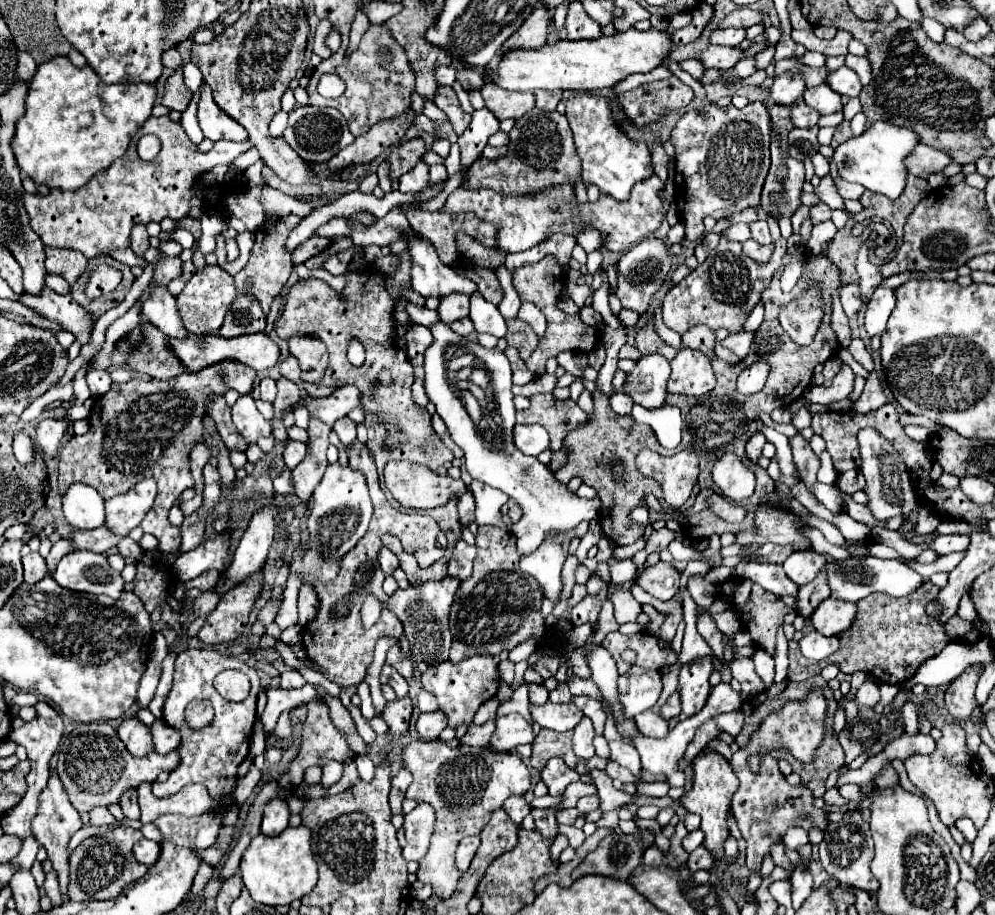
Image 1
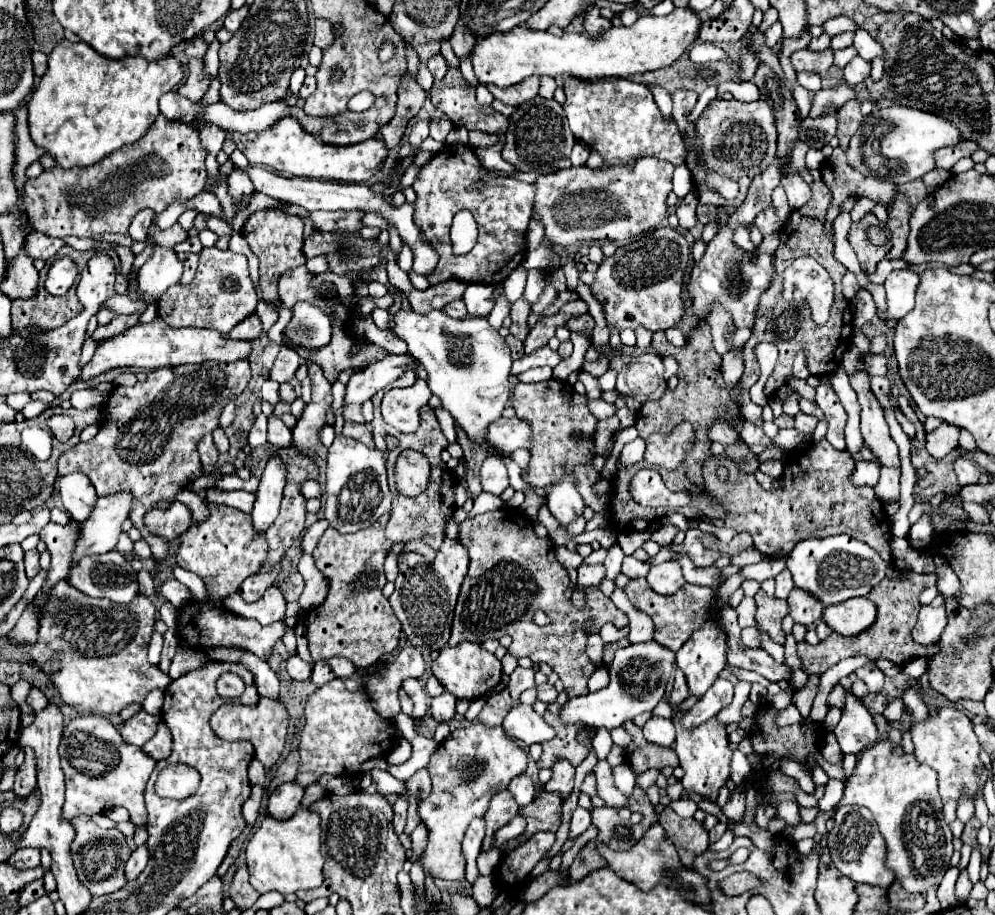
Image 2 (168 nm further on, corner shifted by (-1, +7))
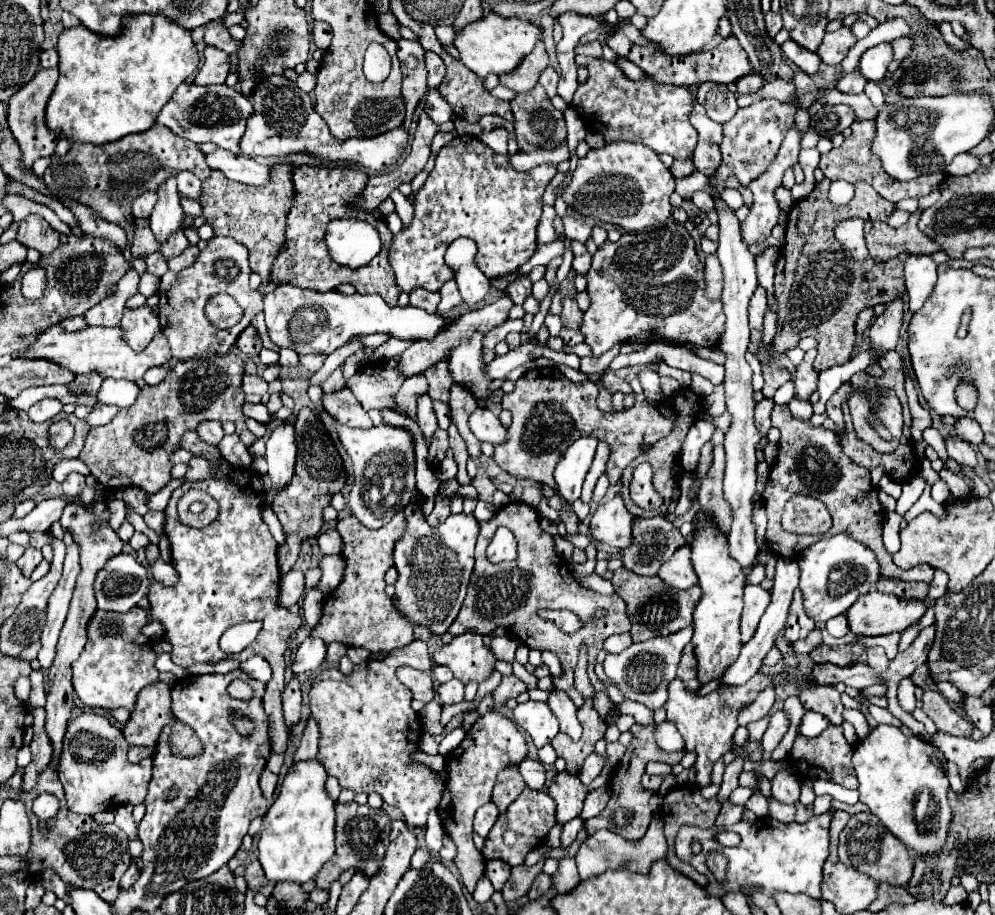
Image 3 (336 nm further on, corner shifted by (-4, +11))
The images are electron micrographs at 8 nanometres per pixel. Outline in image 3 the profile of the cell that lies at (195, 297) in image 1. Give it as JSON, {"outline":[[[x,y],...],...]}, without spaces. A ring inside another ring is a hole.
{"outline":[[[214,236],[190,268],[178,274],[168,270],[160,278],[158,318],[160,318],[162,332],[166,334],[170,342],[172,356],[176,360],[190,360],[194,356],[204,356],[204,354],[226,354],[234,346],[238,334],[250,324],[250,320],[258,312],[262,312],[262,296],[260,292],[254,292],[248,284],[250,274],[252,270],[250,270],[246,246],[242,246],[234,238]],[[222,292],[230,294],[244,310],[242,322],[238,322],[230,330],[218,330],[216,326],[210,326],[210,320],[206,318],[206,312],[204,312],[206,302],[214,294],[222,294]]]}

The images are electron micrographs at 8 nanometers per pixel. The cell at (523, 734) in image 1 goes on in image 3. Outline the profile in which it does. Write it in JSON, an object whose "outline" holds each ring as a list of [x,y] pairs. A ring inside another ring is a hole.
{"outline":[[[532,702],[518,704],[514,710],[514,720],[520,728],[524,728],[536,748],[542,748],[558,734],[558,720],[544,702]]]}

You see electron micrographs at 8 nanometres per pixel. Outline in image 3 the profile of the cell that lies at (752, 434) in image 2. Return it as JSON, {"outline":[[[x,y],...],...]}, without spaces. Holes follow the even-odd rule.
{"outline":[[[764,398],[754,408],[754,420],[756,420],[754,424],[758,426],[758,430],[760,430],[762,436],[766,436],[768,430],[772,428],[772,424],[770,424],[770,412],[772,412],[772,408],[774,408],[774,400],[770,400],[770,398]]]}

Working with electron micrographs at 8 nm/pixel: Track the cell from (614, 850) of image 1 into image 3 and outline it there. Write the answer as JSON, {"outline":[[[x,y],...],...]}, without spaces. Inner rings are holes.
{"outline":[[[634,724],[630,728],[632,732],[632,742],[630,746],[626,748],[626,754],[624,758],[620,760],[620,764],[616,766],[614,770],[614,776],[610,780],[610,800],[608,800],[608,806],[596,816],[596,818],[590,818],[584,822],[586,826],[586,832],[588,836],[594,834],[596,830],[600,828],[608,828],[608,830],[614,830],[616,834],[620,834],[622,838],[628,838],[628,840],[640,840],[650,824],[650,818],[652,818],[652,812],[650,812],[650,806],[648,806],[648,800],[652,796],[652,792],[646,792],[640,784],[640,778],[644,774],[644,768],[648,762],[652,760],[658,760],[658,762],[664,762],[670,766],[678,764],[684,756],[684,752],[664,752],[656,746],[654,742],[654,726],[644,726],[644,724]]]}

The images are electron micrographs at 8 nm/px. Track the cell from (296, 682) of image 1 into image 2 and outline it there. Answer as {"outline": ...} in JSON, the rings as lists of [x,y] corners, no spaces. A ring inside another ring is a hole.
{"outline":[[[291,656],[287,660],[287,672],[293,680],[307,680],[311,676],[311,670],[313,670],[313,664],[301,660],[299,656]]]}

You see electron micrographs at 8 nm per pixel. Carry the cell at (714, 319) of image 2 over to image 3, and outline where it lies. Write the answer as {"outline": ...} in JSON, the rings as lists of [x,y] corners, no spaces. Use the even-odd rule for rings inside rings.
{"outline":[[[716,254],[706,258],[704,272],[706,272],[706,296],[710,300],[720,300],[720,296],[722,296],[722,268],[720,268]]]}

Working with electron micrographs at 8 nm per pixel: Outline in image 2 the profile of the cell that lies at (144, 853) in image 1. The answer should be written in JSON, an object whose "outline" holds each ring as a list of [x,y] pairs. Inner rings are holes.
{"outline":[[[139,846],[131,858],[125,864],[125,876],[127,880],[135,880],[137,874],[141,874],[141,870],[147,866],[147,846]]]}

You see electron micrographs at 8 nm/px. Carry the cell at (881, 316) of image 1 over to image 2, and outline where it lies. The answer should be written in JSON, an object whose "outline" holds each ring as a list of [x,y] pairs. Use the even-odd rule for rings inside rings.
{"outline":[[[893,270],[887,276],[887,316],[889,320],[903,318],[915,306],[915,290],[919,286],[919,274],[913,270]]]}

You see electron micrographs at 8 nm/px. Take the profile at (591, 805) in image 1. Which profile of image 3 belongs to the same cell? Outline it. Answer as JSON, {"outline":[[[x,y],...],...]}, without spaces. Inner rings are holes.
{"outline":[[[594,752],[594,754],[590,754],[590,756],[586,758],[584,766],[582,766],[580,772],[578,772],[578,778],[588,786],[588,784],[602,772],[604,766],[606,766],[606,756],[600,756],[598,752]]]}

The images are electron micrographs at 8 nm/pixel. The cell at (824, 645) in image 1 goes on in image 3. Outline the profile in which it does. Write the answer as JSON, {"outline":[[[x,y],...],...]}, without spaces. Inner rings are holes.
{"outline":[[[838,616],[838,618],[830,618],[830,622],[826,622],[826,630],[834,636],[834,638],[842,638],[848,634],[848,622],[846,616]]]}

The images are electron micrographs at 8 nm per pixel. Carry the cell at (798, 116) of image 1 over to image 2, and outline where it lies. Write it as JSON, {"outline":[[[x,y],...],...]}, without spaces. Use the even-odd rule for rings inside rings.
{"outline":[[[841,82],[833,88],[825,88],[825,90],[819,90],[815,92],[813,96],[813,104],[811,104],[811,112],[809,116],[823,116],[823,114],[835,114],[835,110],[839,110],[845,102],[849,100],[855,100],[857,94],[855,90]]]}

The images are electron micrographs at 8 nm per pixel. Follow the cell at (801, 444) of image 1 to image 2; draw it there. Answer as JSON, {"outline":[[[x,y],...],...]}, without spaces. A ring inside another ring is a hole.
{"outline":[[[797,412],[795,414],[795,428],[801,430],[801,432],[813,432],[817,426],[817,418],[815,416],[809,416],[809,414],[803,414],[803,412]]]}

